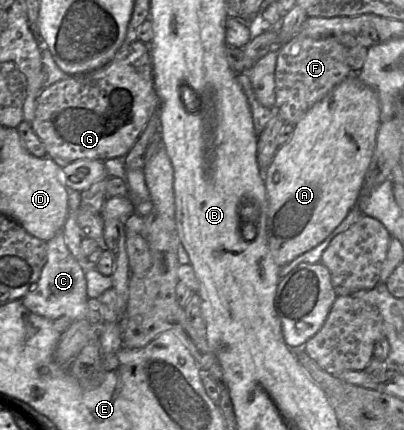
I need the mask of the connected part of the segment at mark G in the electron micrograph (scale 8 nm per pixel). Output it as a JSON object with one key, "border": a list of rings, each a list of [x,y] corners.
{"border":[[[136,40],[128,46],[122,47],[115,57],[105,66],[79,75],[67,75],[66,78],[60,80],[53,85],[46,86],[41,91],[36,101],[35,118],[31,123],[34,132],[43,143],[47,157],[51,158],[61,168],[69,165],[76,160],[107,160],[114,158],[124,158],[132,149],[142,132],[144,131],[149,119],[155,114],[157,109],[158,97],[154,90],[153,84],[153,67],[150,55],[150,43],[143,43]]]}

